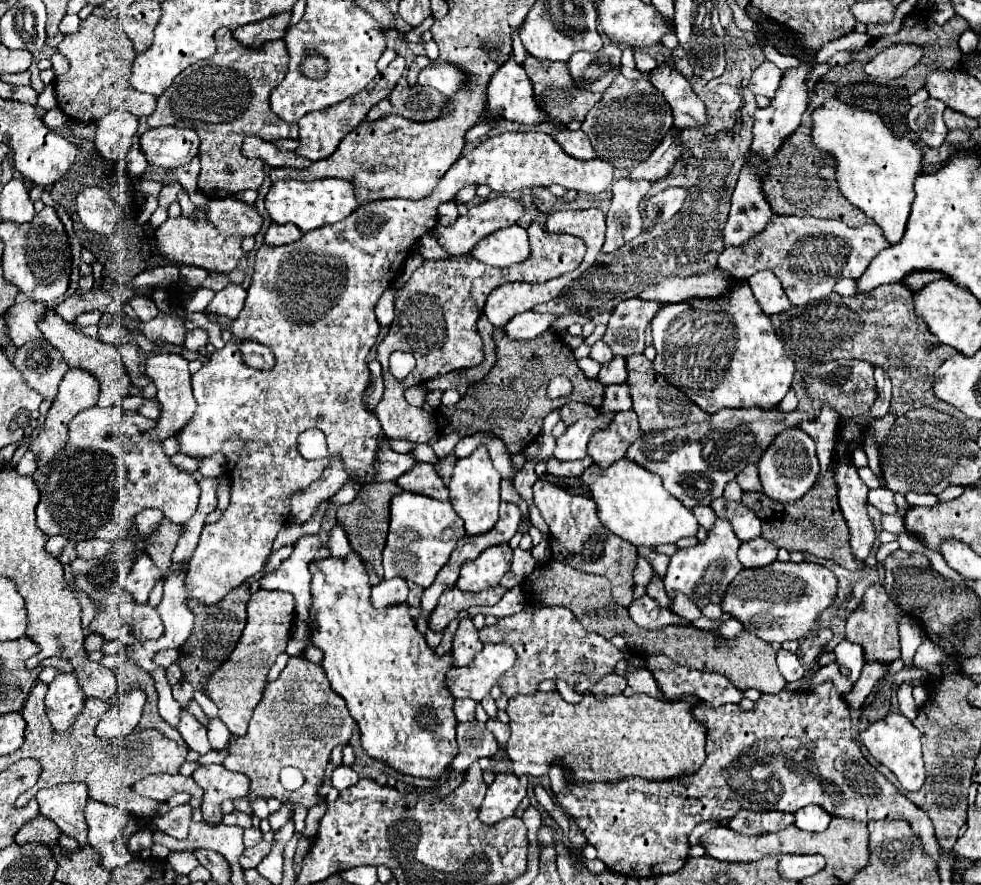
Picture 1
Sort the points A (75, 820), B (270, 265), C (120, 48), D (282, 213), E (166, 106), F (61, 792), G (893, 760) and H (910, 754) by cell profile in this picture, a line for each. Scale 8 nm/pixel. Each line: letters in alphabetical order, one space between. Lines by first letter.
A F
B
C
D
E
G H

